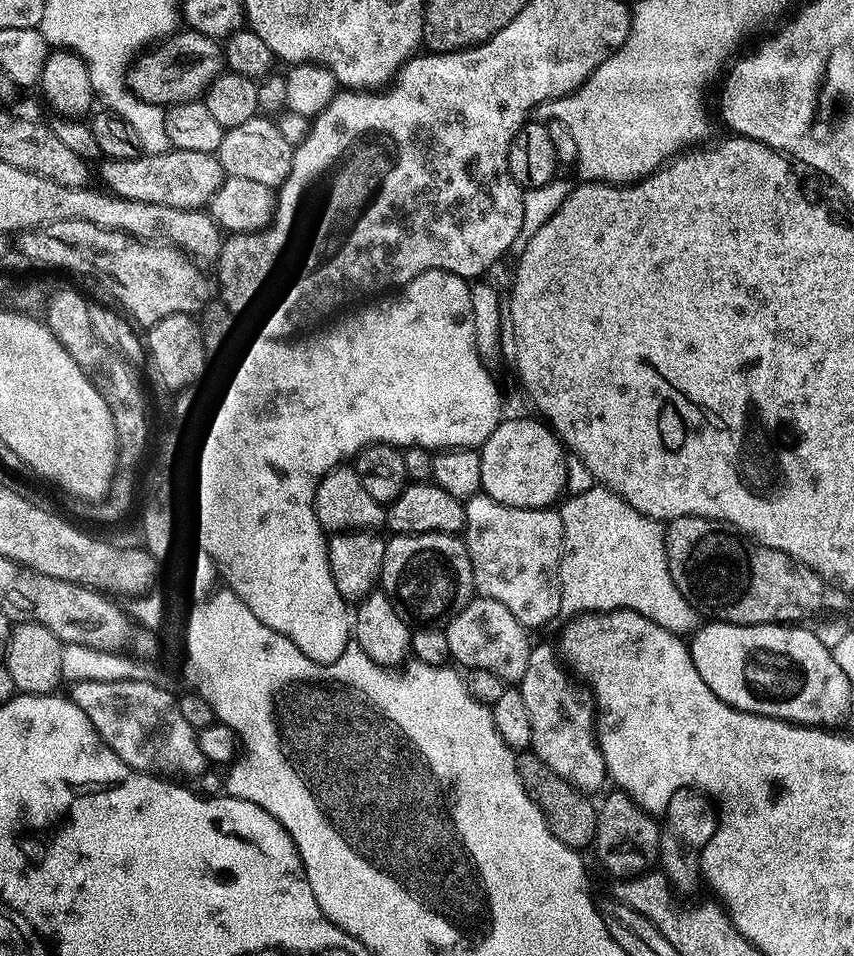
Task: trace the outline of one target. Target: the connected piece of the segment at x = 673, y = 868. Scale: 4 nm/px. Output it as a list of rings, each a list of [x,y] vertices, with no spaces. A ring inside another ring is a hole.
[[[683,788],[670,798],[668,808],[662,813],[660,829],[659,867],[677,889],[688,888],[701,879],[702,850],[716,832],[718,808],[705,793],[695,788]]]

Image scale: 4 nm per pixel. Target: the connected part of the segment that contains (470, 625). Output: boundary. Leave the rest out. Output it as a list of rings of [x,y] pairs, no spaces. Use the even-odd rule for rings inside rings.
[[[479,594],[473,595],[471,602],[446,625],[444,633],[446,634],[446,642],[450,642],[452,660],[461,669],[482,668],[490,670],[492,674],[498,674],[505,682],[519,682],[522,674],[526,674],[526,662],[530,662],[533,646],[533,641],[528,640],[530,632],[518,622],[518,618],[514,618],[514,614],[510,614],[510,610],[506,610],[506,606],[502,606],[502,602]]]

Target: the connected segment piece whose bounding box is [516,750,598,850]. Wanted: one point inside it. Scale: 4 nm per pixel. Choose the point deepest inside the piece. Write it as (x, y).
(572, 819)

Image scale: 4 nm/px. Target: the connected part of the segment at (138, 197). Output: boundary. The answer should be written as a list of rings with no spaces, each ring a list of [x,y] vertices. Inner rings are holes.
[[[172,148],[162,154],[141,154],[129,160],[101,159],[100,180],[107,191],[123,200],[150,202],[171,208],[203,209],[225,180],[219,160],[210,152]]]

